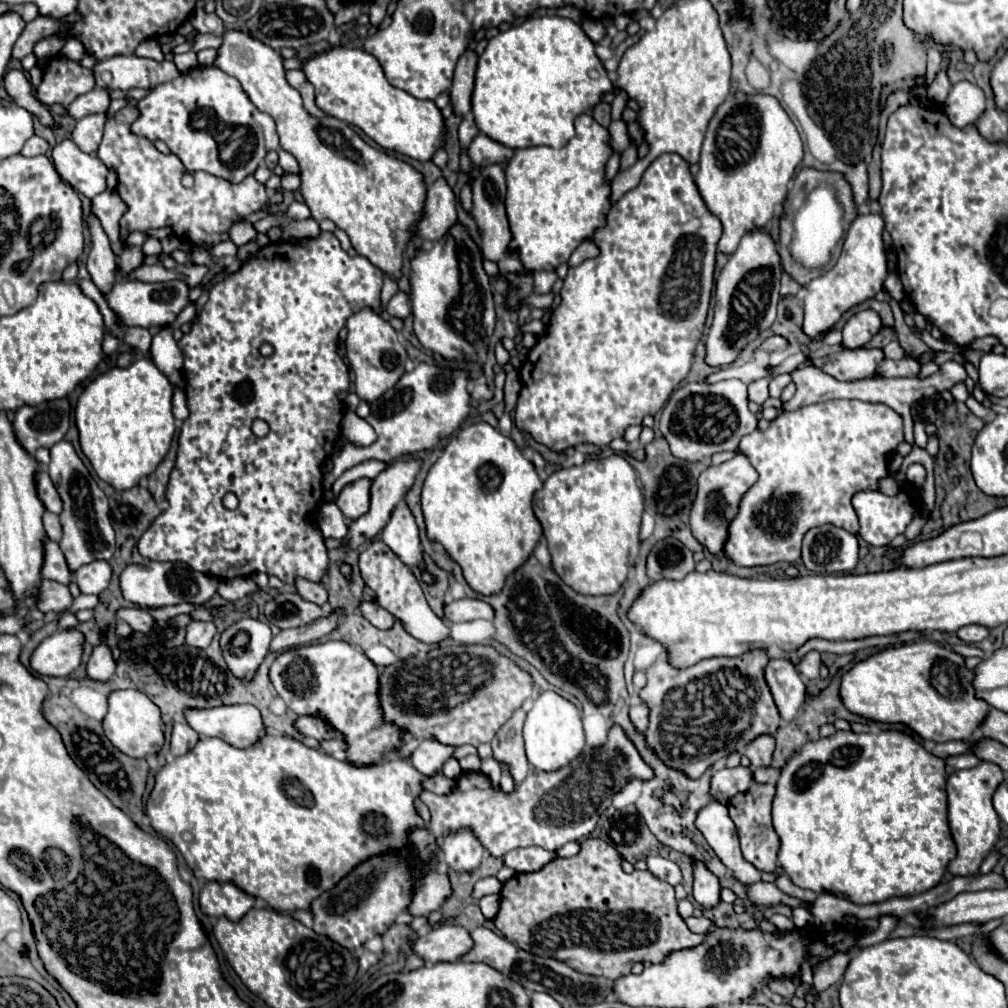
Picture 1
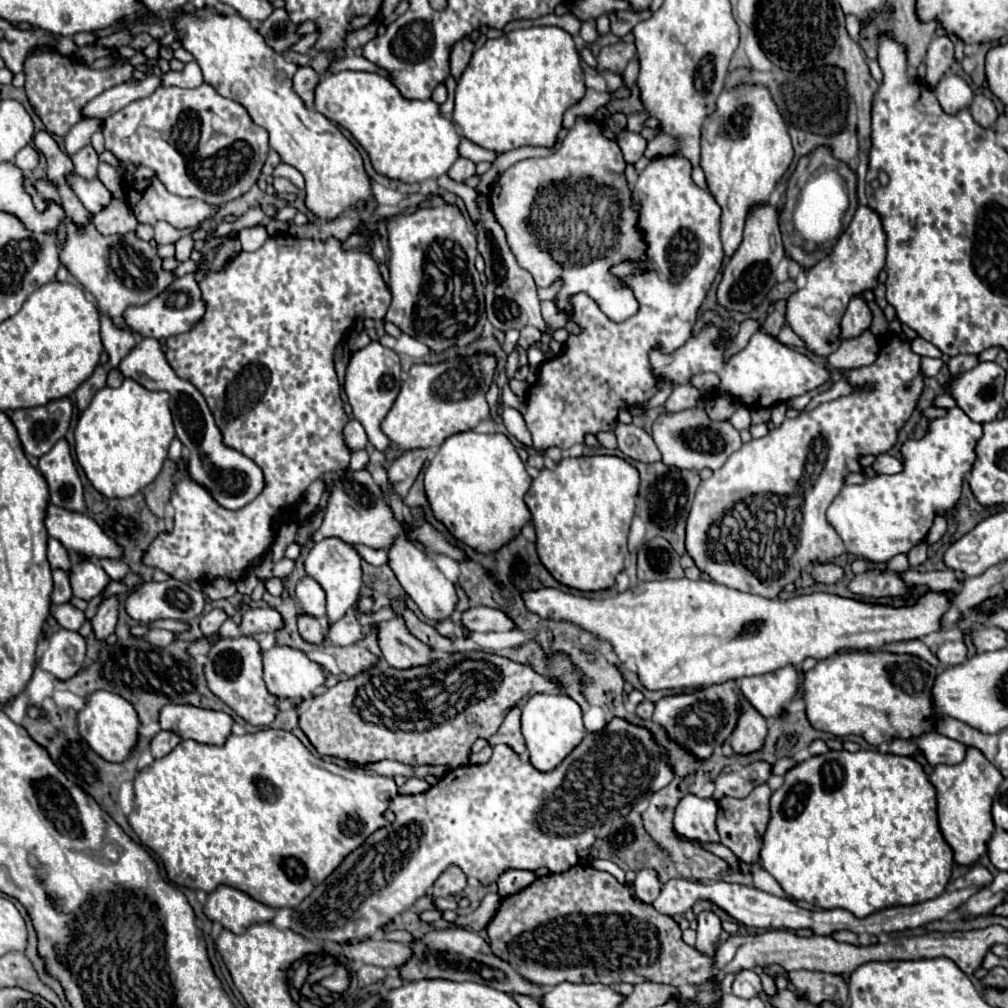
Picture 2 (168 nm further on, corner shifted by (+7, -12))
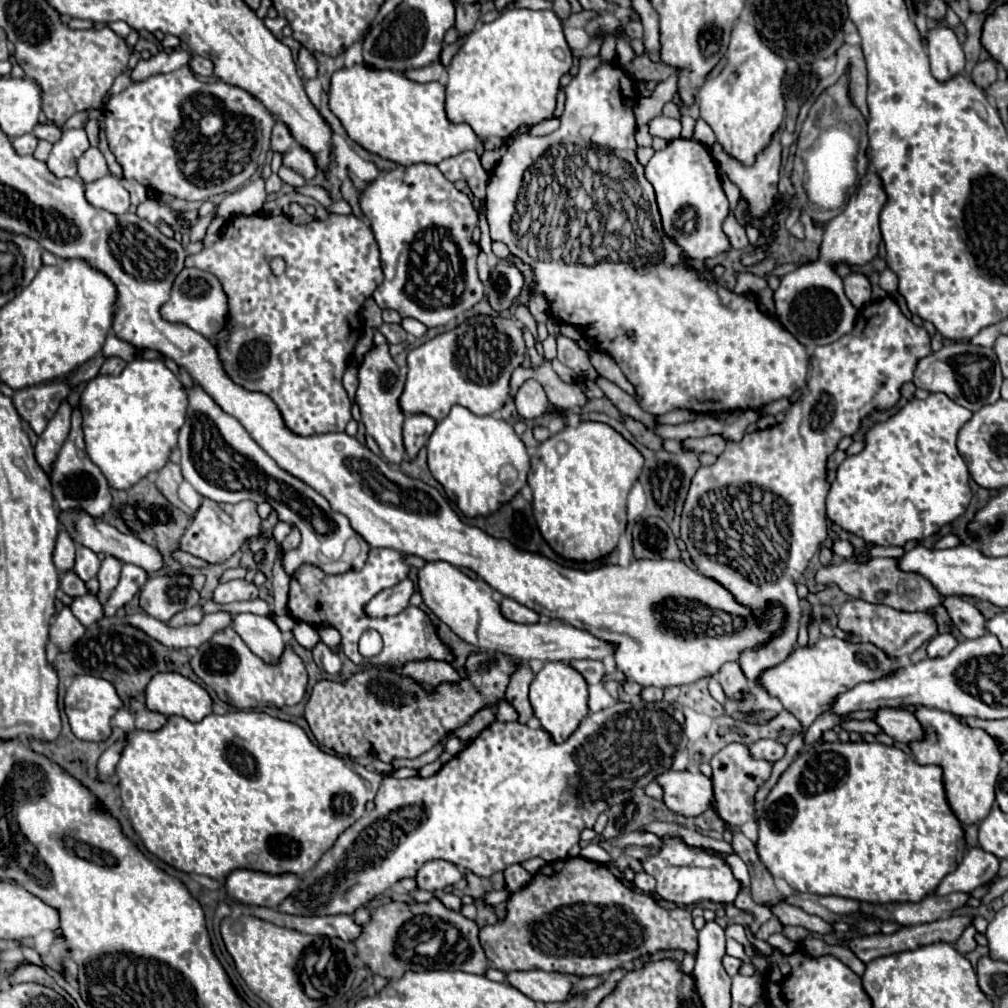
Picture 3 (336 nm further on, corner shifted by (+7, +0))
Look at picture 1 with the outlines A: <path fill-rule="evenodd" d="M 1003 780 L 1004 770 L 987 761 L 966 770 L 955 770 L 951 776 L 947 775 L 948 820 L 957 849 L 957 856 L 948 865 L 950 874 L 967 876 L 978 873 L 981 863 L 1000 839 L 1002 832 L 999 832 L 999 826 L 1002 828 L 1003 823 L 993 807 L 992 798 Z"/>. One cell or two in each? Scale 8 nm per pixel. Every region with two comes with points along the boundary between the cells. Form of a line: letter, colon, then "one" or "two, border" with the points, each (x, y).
A: one

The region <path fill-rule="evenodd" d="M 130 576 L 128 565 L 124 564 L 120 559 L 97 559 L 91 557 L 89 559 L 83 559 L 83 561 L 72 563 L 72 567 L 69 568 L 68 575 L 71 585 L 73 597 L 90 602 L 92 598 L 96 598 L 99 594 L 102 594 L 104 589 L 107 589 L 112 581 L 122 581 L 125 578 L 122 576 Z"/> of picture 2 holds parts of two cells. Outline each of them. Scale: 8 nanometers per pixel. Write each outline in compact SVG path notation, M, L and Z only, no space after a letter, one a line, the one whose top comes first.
M95 557L90 558L91 561L97 563L106 571L107 576L110 576L113 581L122 581L125 578L122 576L130 576L128 565L124 564L120 559L97 559Z
M90 558L72 563L68 575L73 597L85 600L87 603L102 594L113 581L107 576L106 571Z

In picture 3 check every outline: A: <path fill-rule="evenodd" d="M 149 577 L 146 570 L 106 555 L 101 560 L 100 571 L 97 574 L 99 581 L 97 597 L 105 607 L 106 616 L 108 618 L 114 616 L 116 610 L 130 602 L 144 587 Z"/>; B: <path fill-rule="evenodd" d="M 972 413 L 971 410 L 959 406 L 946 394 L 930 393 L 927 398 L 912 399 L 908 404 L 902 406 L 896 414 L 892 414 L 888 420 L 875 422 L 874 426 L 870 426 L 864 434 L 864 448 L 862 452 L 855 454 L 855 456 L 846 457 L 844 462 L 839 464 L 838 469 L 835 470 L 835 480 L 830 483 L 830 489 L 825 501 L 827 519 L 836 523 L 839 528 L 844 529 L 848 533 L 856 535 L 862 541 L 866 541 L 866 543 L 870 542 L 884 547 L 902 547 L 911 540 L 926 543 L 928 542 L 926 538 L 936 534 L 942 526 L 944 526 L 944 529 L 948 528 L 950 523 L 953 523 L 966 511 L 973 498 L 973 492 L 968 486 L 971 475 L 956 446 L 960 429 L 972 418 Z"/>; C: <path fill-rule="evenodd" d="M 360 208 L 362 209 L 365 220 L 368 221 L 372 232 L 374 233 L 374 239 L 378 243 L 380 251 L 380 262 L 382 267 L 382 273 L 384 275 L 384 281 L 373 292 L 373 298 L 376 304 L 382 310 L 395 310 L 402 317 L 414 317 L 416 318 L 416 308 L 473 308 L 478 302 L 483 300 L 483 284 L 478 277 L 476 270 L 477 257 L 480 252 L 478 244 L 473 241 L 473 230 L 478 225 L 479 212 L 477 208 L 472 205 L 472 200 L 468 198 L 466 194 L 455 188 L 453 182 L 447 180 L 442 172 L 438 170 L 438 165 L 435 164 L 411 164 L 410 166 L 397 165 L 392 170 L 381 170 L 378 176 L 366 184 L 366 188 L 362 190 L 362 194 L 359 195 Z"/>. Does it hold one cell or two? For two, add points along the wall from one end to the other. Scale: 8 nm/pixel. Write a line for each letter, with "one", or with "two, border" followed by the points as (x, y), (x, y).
A: two, border (123, 563), (117, 583), (102, 602)
B: one
C: one

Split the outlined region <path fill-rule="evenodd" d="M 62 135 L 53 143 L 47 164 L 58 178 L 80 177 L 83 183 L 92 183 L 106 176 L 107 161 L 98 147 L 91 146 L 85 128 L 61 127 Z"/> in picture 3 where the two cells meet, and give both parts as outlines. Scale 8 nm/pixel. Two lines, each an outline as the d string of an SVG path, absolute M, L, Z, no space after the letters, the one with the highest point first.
M61 127L62 135L53 143L47 164L50 172L58 178L77 177L77 162L91 147L85 128Z
M91 146L77 162L77 177L80 177L83 183L99 180L109 173L106 162L99 148Z

